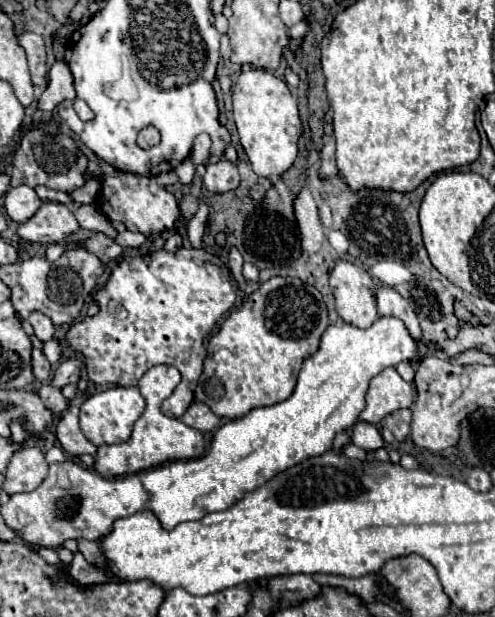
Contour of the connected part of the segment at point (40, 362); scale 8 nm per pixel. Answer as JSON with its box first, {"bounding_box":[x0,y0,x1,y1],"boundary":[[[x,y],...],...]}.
{"bounding_box":[33,345,51,381],"boundary":[[[41,345],[33,347],[33,375],[37,381],[47,381],[51,377],[51,365],[43,355]]]}

